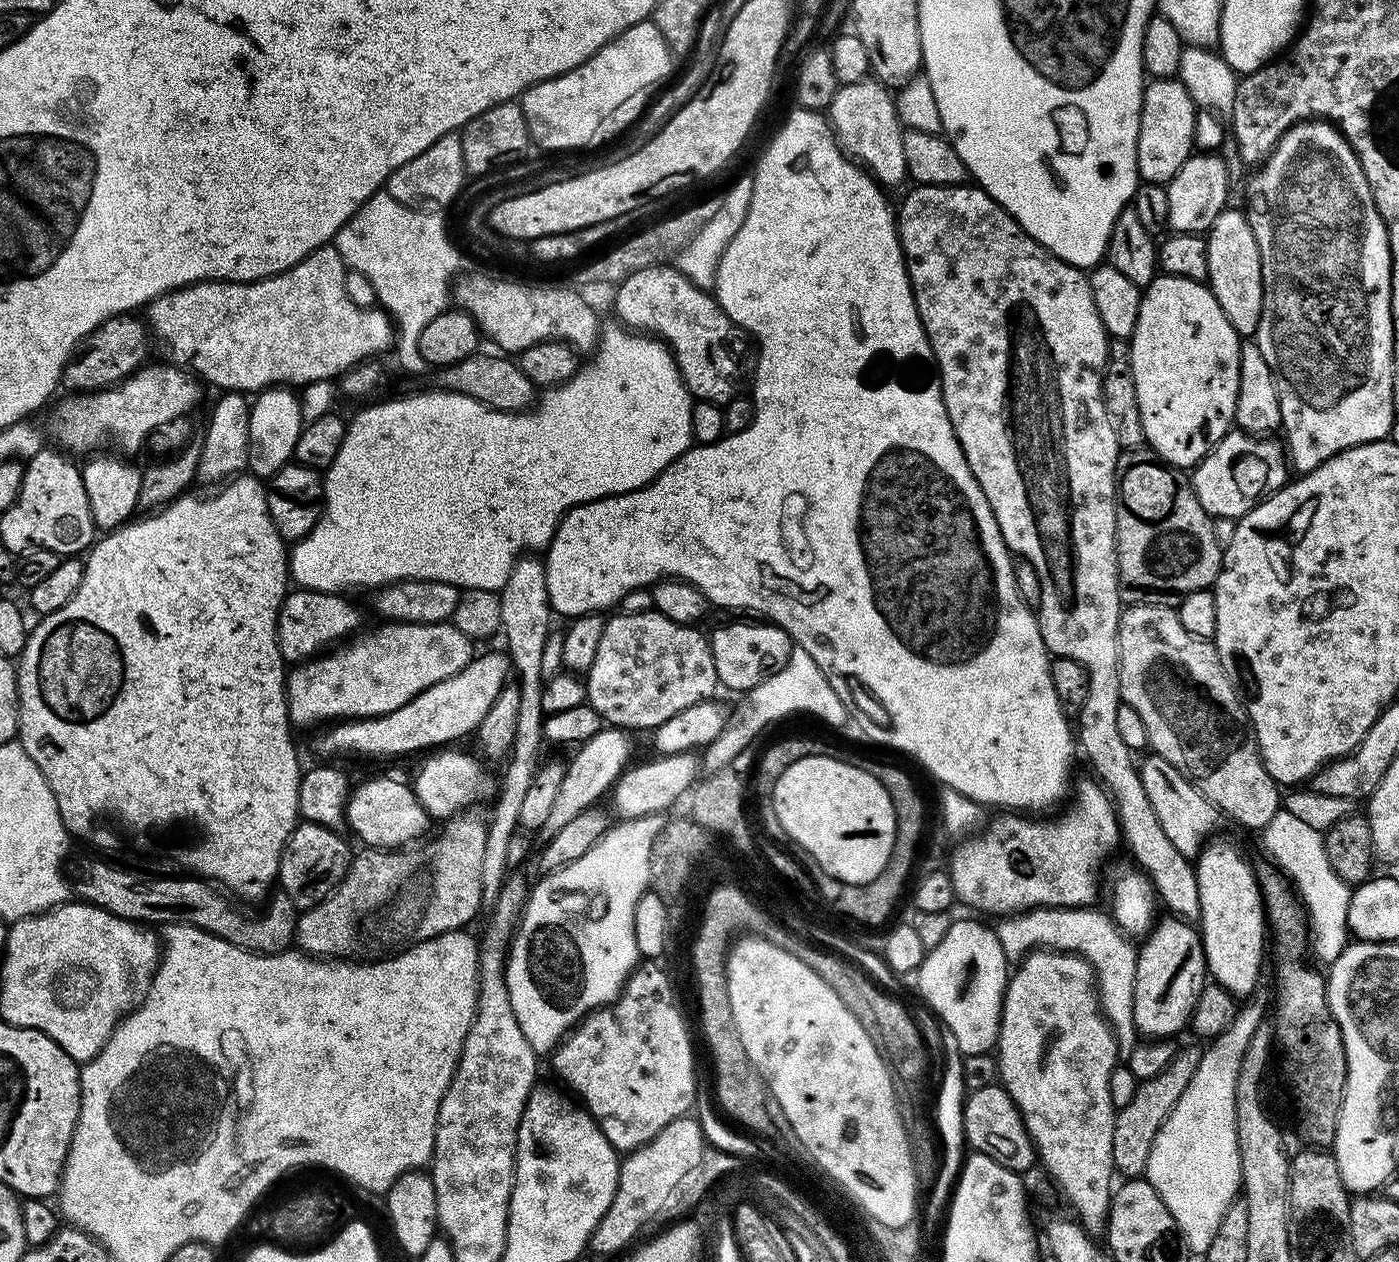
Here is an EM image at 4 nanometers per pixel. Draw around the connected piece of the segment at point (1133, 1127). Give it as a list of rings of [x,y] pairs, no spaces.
[[[1181,1047],[1162,1070],[1162,1074],[1154,1074],[1154,1078],[1137,1083],[1136,1093],[1129,1105],[1119,1108],[1114,1122],[1114,1158],[1113,1169],[1121,1172],[1124,1178],[1140,1178],[1148,1171],[1150,1162],[1150,1146],[1154,1146],[1154,1138],[1158,1138],[1158,1130],[1162,1122],[1174,1110],[1178,1098],[1182,1098],[1182,1090],[1190,1086],[1190,1078],[1194,1078],[1194,1070],[1200,1065],[1201,1049]]]

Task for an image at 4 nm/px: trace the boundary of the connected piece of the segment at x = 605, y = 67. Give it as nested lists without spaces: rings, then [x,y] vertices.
[[[651,19],[644,20],[618,34],[606,46],[602,46],[586,62],[574,66],[561,76],[555,76],[549,80],[541,80],[533,88],[527,88],[522,93],[522,107],[526,114],[526,126],[533,145],[541,144],[544,148],[553,148],[556,152],[564,152],[567,148],[580,148],[600,128],[600,123],[611,112],[616,112],[627,100],[635,98],[639,92],[652,88],[663,76],[672,72],[673,52],[666,46],[666,38],[658,31],[658,26]]]

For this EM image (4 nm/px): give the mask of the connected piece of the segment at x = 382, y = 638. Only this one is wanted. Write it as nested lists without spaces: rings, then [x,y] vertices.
[[[384,622],[381,625],[381,628],[376,628],[373,632],[361,631],[343,646],[327,654],[309,658],[295,665],[287,673],[288,718],[293,725],[316,724],[319,720],[343,722],[353,718],[366,720],[374,716],[385,716],[398,710],[398,706],[406,706],[406,702],[422,694],[422,690],[458,674],[458,670],[462,670],[474,658],[473,641],[452,622],[443,624]]]

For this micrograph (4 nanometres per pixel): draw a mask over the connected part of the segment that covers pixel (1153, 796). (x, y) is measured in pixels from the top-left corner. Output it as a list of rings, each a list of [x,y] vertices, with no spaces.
[[[1155,754],[1149,755],[1149,757],[1145,764],[1139,765],[1146,798],[1150,798],[1150,806],[1154,806],[1154,814],[1158,814],[1158,823],[1162,825],[1166,838],[1170,838],[1170,843],[1183,856],[1195,858],[1215,837],[1212,835],[1215,834],[1220,820],[1222,821],[1222,813],[1177,768],[1170,766],[1170,762],[1166,762],[1166,758]]]

